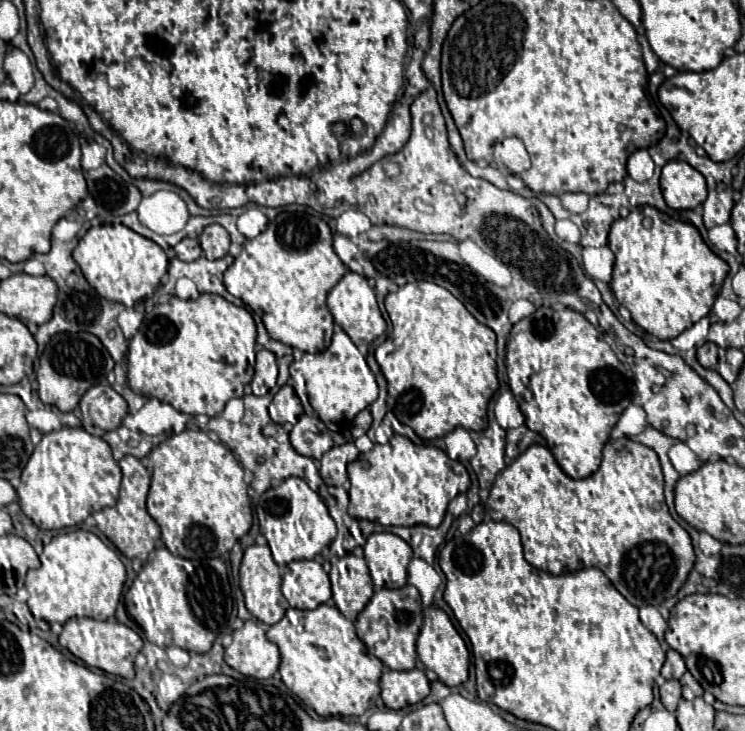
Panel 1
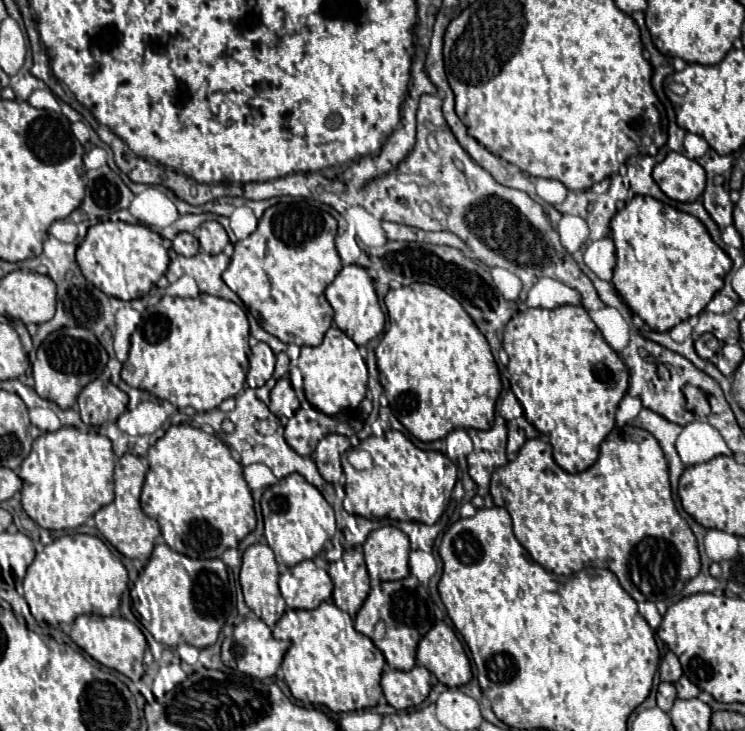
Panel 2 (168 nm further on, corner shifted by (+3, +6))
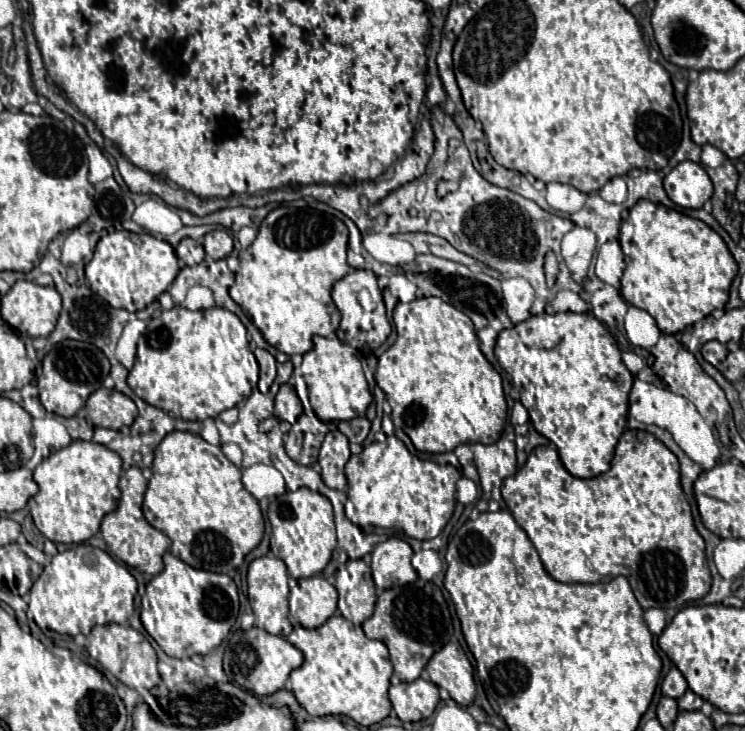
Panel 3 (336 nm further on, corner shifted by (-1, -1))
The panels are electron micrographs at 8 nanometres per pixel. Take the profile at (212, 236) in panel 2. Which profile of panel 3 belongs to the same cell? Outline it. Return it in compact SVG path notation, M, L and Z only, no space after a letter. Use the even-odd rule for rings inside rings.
M218 228L218 230L212 230L212 232L208 232L204 236L202 246L204 246L204 250L206 250L206 254L210 258L220 260L220 258L230 256L230 252L232 252L232 236L226 230Z

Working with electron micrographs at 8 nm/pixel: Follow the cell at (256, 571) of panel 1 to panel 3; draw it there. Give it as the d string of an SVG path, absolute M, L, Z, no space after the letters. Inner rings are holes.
M262 556L256 558L248 568L248 600L256 616L256 626L276 634L288 636L292 632L292 624L288 618L288 574L286 566L276 556Z

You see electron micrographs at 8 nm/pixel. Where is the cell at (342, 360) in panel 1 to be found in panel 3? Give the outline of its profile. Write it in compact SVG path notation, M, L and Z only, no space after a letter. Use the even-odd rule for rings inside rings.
M336 336L314 338L314 350L304 354L304 362L294 369L293 380L297 396L302 402L303 414L308 410L322 422L352 420L362 416L372 402L358 351L350 344L340 342Z

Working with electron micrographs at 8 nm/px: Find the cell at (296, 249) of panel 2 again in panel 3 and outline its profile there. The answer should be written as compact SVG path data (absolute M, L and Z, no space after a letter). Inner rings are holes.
M304 200L294 204L282 204L272 210L260 226L256 240L240 252L240 270L236 272L236 282L230 288L230 296L240 308L250 316L264 338L284 354L306 354L314 348L312 338L330 336L340 324L340 312L330 298L330 290L336 280L348 274L350 266L346 262L346 242L348 228L344 222L332 214L320 212Z

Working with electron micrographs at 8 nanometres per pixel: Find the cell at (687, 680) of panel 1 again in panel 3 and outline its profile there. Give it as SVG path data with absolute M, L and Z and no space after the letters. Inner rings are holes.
M686 690L686 692L678 698L680 710L700 710L702 704L704 704L704 700L702 700L698 694L694 694L692 690Z

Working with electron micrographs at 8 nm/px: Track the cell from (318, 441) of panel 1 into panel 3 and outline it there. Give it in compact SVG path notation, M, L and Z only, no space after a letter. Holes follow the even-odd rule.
M306 410L292 426L292 430L284 436L284 446L288 456L302 466L314 464L318 460L318 450L326 432L328 426Z

